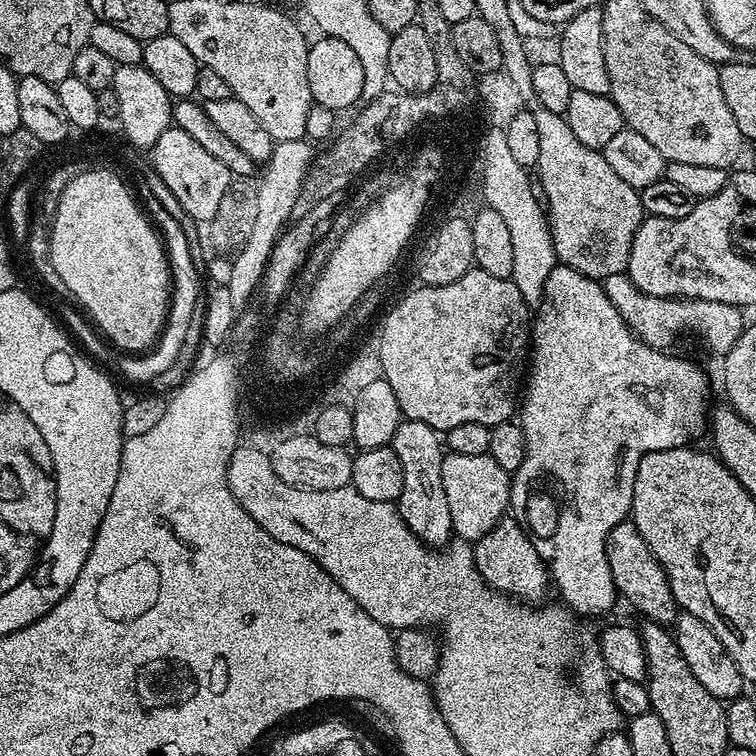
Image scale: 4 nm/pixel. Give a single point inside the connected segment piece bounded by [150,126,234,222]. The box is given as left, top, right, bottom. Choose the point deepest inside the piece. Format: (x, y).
(196, 178)

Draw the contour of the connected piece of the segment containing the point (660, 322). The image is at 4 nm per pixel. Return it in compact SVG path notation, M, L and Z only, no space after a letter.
M627 273L612 274L603 279L604 292L622 314L630 329L652 347L666 348L678 334L690 328L703 336L709 348L718 356L725 356L733 348L746 327L743 311L728 303L709 300L647 295L638 291Z

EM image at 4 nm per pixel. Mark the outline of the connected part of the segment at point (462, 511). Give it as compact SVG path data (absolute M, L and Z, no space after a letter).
M448 452L442 462L442 487L446 489L446 506L450 506L452 531L465 542L480 540L482 534L505 519L509 511L512 498L510 474L502 470L492 456Z

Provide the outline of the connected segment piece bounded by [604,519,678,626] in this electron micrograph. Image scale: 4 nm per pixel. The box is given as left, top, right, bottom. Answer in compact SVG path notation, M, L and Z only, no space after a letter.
M631 519L623 520L621 524L614 526L614 530L610 530L606 538L604 549L608 555L610 574L617 593L623 599L625 596L644 615L645 621L665 626L675 625L678 605L670 590L668 575L658 558L654 558L646 538L638 534L638 526L634 526Z

